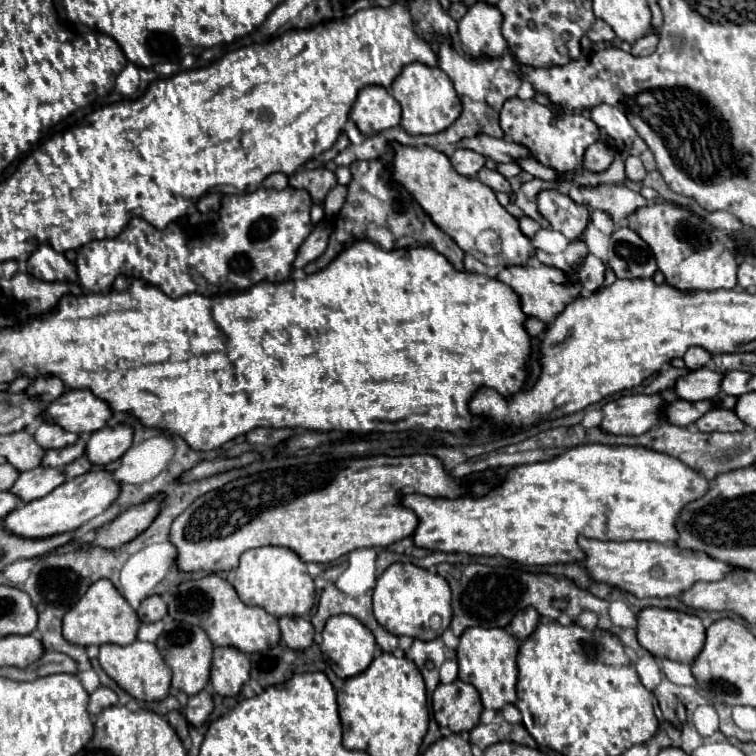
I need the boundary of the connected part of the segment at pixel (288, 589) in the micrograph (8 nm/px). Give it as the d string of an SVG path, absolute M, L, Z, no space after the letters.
M268 545L248 549L240 557L234 587L246 605L258 605L274 617L308 615L314 605L314 579L306 571L306 563L288 547Z

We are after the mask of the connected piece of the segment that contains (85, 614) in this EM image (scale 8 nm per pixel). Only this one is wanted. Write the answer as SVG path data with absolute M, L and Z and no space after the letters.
M96 581L86 595L64 615L64 637L76 645L102 645L102 643L116 643L116 645L130 645L136 641L140 627L140 619L136 611L126 603L126 599L118 593L118 589L108 581Z

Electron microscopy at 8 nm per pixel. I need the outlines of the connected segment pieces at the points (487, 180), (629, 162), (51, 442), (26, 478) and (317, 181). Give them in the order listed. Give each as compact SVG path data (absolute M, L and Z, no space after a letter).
M482 167L480 173L478 173L478 179L480 179L484 185L488 185L490 189L494 189L496 193L498 193L498 191L510 193L510 183L508 183L508 179L506 179L504 175L500 175L498 171L490 171L490 169Z
M630 155L630 157L626 159L626 177L628 177L630 181L642 181L642 179L646 177L646 169L644 169L640 157L632 157L632 155Z
M42 421L40 427L34 433L34 439L38 445L42 445L44 449L62 449L66 445L76 443L78 435L66 431L64 427L58 427L58 423L50 423L50 421Z
M40 465L36 469L20 473L18 481L14 483L14 487L10 491L14 495L18 495L24 503L28 503L28 501L34 501L34 499L48 495L50 491L54 491L64 481L66 481L66 473L62 469Z
M326 167L300 169L298 173L290 175L290 187L308 191L310 197L312 197L312 203L316 203L316 205L324 203L328 191L334 185L336 185L336 175L330 169L326 169Z

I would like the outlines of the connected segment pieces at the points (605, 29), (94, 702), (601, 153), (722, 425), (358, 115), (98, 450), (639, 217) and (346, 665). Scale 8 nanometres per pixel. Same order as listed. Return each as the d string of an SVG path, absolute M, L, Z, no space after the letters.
M596 19L596 23L592 25L592 29L588 31L588 37L594 41L594 43L602 43L602 41L612 41L616 35L612 31L612 27L602 21L602 19Z
M98 687L92 695L90 695L90 703L88 703L88 711L92 715L100 713L102 709L116 705L118 703L118 695L110 689L110 687Z
M598 141L598 143L590 145L584 153L584 169L596 171L596 173L606 171L608 165L612 163L612 159L614 159L614 151L606 143Z
M716 407L716 409L708 411L704 417L700 417L696 421L696 427L700 431L706 431L706 433L712 433L712 431L744 431L746 423L742 419L738 419L738 415L734 411Z
M364 87L352 107L350 119L364 135L374 135L400 123L400 105L384 87Z
M130 425L104 427L92 433L90 441L86 443L86 457L94 465L108 465L126 453L126 449L132 445L132 439L134 429Z
M654 203L632 213L628 217L628 227L650 245L658 269L664 273L668 285L682 291L716 291L736 287L738 263L734 249L728 247L728 237L702 217L694 215L694 211L672 203Z
M334 615L334 619L328 619L324 625L320 651L328 657L332 671L340 679L348 679L362 673L372 663L376 643L374 635L370 635L358 619Z

